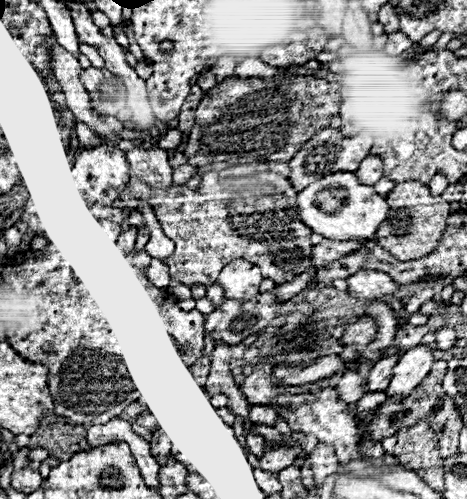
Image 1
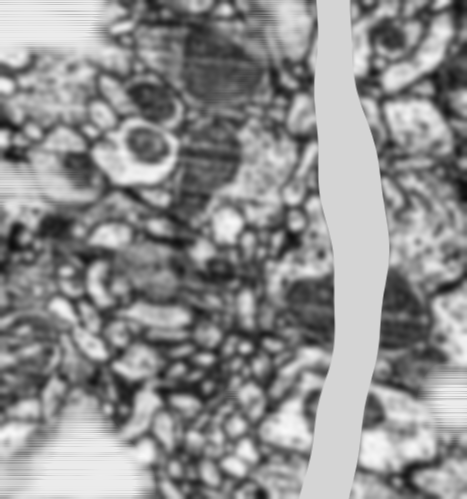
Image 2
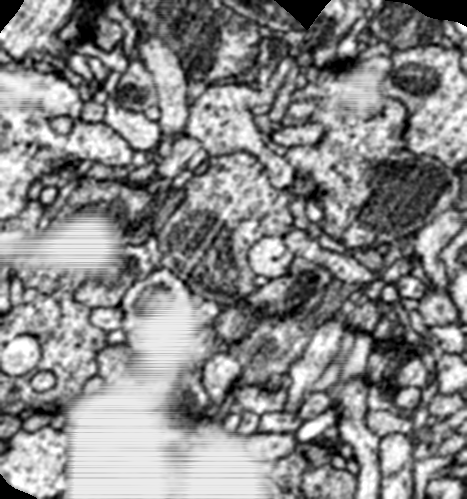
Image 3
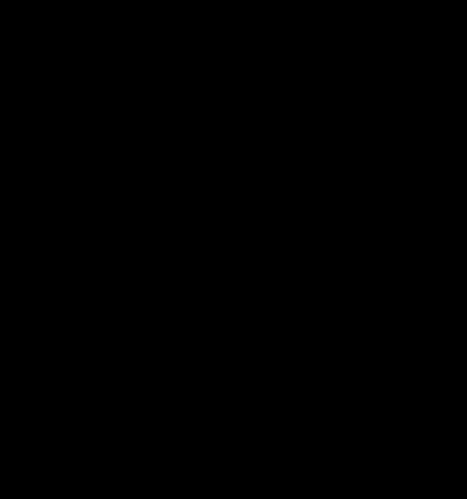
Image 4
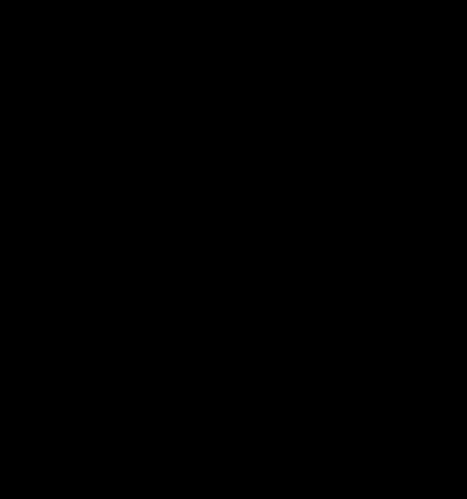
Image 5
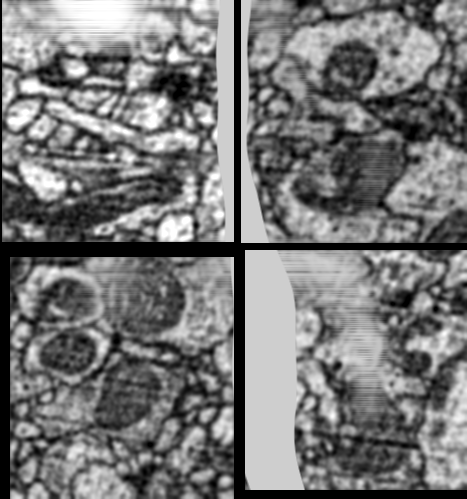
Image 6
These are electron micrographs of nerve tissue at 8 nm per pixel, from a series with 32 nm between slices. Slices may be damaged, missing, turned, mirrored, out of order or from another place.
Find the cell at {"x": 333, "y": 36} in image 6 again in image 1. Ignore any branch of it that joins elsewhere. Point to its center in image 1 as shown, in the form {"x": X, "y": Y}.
{"x": 97, "y": 495}

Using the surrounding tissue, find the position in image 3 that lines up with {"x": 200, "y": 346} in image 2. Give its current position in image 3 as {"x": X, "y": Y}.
{"x": 366, "y": 334}

